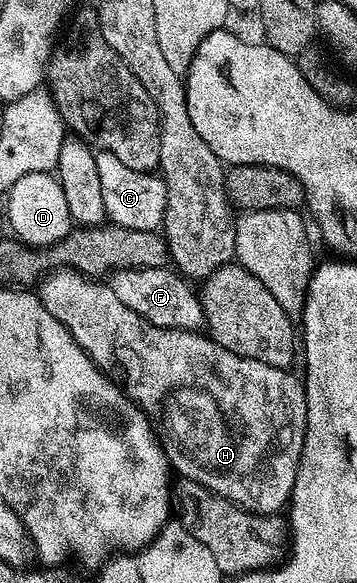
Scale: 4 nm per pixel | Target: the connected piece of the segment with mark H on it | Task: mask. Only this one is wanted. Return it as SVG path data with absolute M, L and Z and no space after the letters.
M57 269L43 276L38 284L38 294L42 305L46 305L50 317L58 317L58 321L62 321L62 325L66 325L66 329L74 337L74 341L78 341L78 345L82 345L82 349L95 361L96 366L107 372L109 376L119 377L118 382L124 392L143 409L144 416L152 422L156 438L160 441L160 448L168 458L168 466L179 478L194 481L208 491L213 491L220 498L237 503L242 510L253 511L256 515L275 515L283 512L289 506L294 481L298 477L298 465L302 457L304 438L308 428L304 384L297 376L295 379L291 375L293 373L291 370L247 359L238 353L230 353L230 349L218 345L215 339L204 333L162 329L158 325L138 317L138 313L134 313L134 309L122 305L122 301L118 301L118 297L114 297L112 288L107 282L97 281L95 278L80 274L79 271Z

